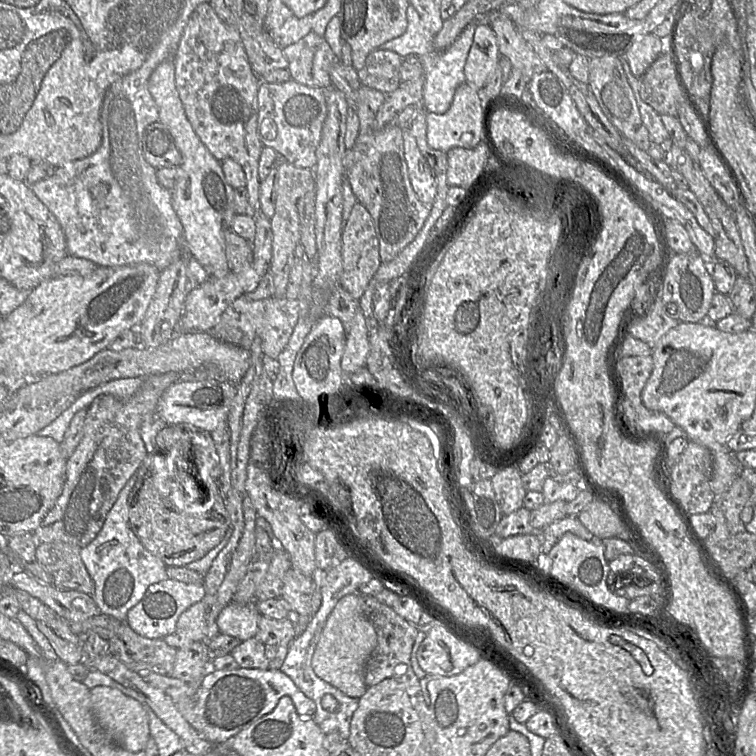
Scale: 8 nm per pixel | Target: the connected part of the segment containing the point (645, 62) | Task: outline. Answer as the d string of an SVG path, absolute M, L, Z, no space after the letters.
M653 34L635 42L624 55L632 74L641 78L661 53L673 50L672 43L673 36L659 38Z

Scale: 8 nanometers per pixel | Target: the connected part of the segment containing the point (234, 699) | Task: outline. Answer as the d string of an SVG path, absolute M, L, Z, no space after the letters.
M237 668L234 670L208 669L201 678L197 701L193 708L195 729L215 744L228 742L237 733L246 729L261 717L274 710L279 700L289 697L301 718L312 718L316 705L286 674L277 669Z

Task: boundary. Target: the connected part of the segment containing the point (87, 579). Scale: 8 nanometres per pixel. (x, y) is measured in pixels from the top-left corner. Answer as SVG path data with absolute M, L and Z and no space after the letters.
M63 542L39 543L36 562L52 577L52 585L59 589L77 590L93 597L95 585L80 556L81 547Z

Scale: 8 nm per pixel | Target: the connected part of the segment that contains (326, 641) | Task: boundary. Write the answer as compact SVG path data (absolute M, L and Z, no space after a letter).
M343 596L328 616L315 647L311 667L315 674L348 697L359 699L367 690L365 665L377 645L377 635L362 609L362 596Z

